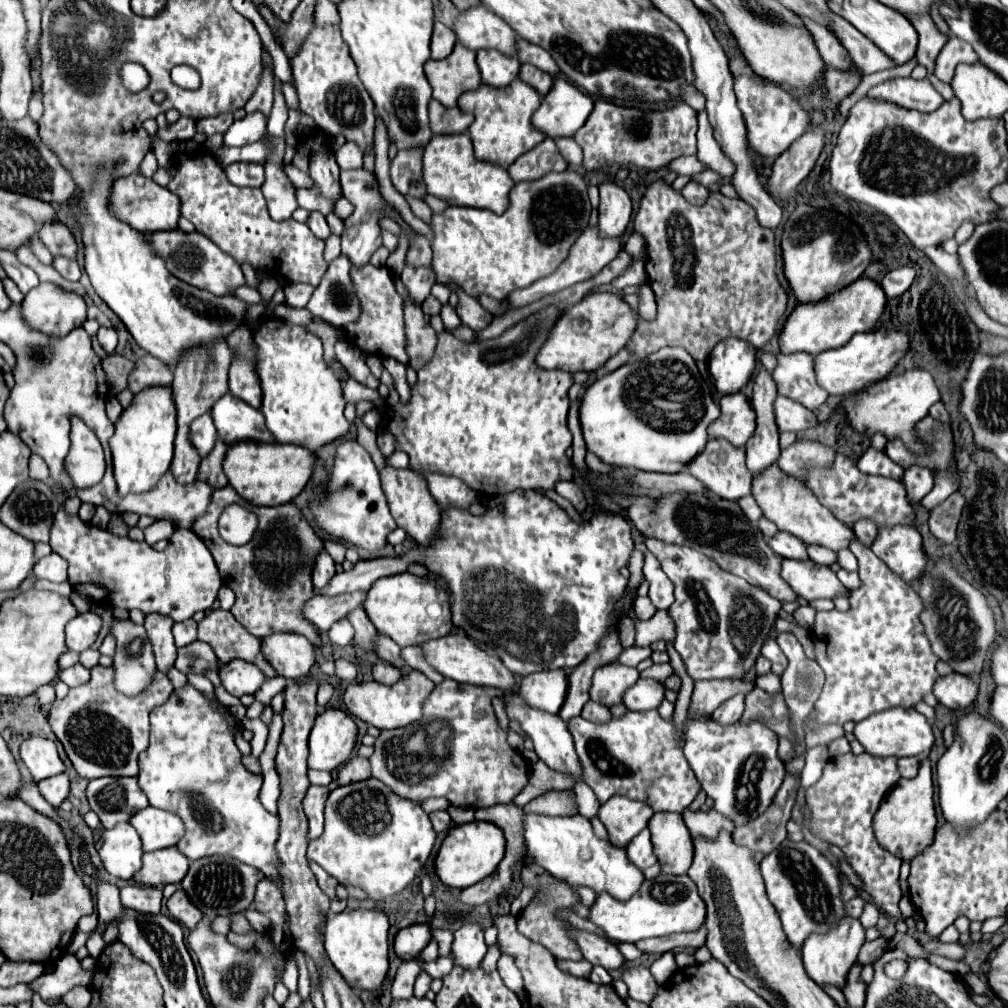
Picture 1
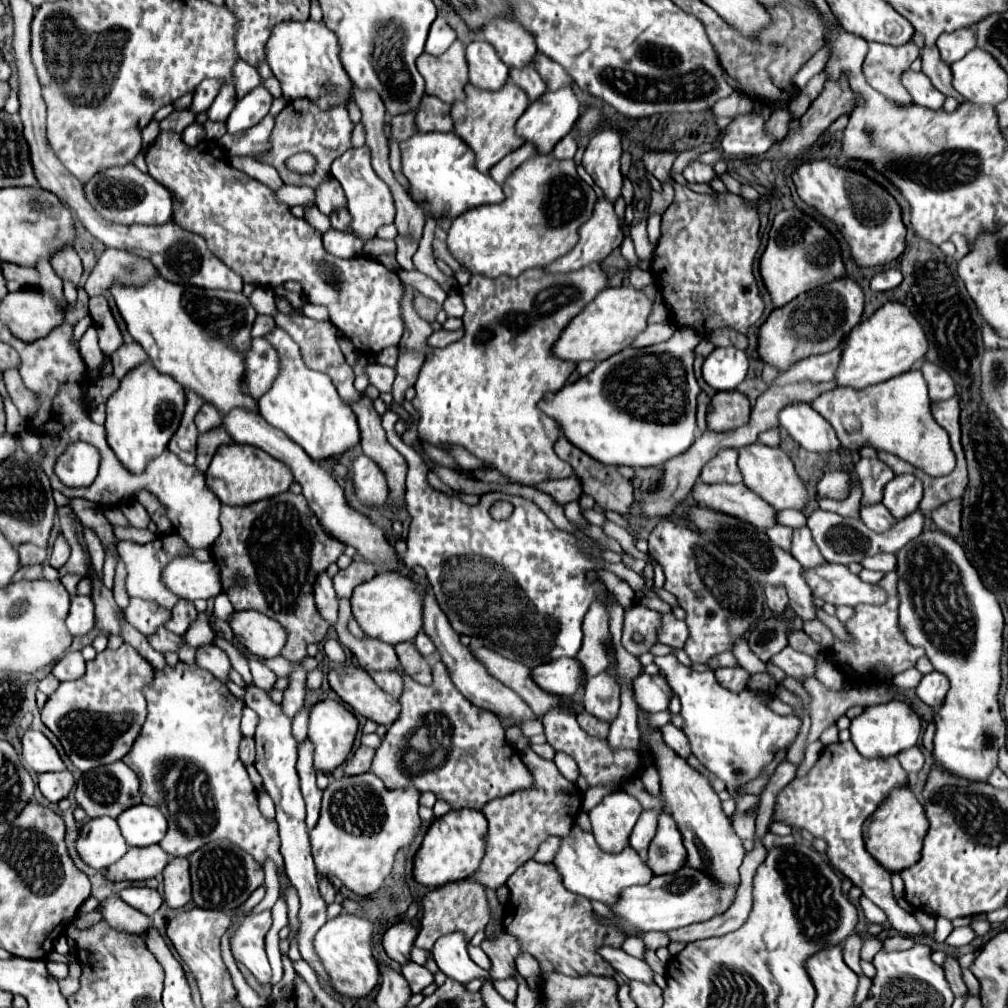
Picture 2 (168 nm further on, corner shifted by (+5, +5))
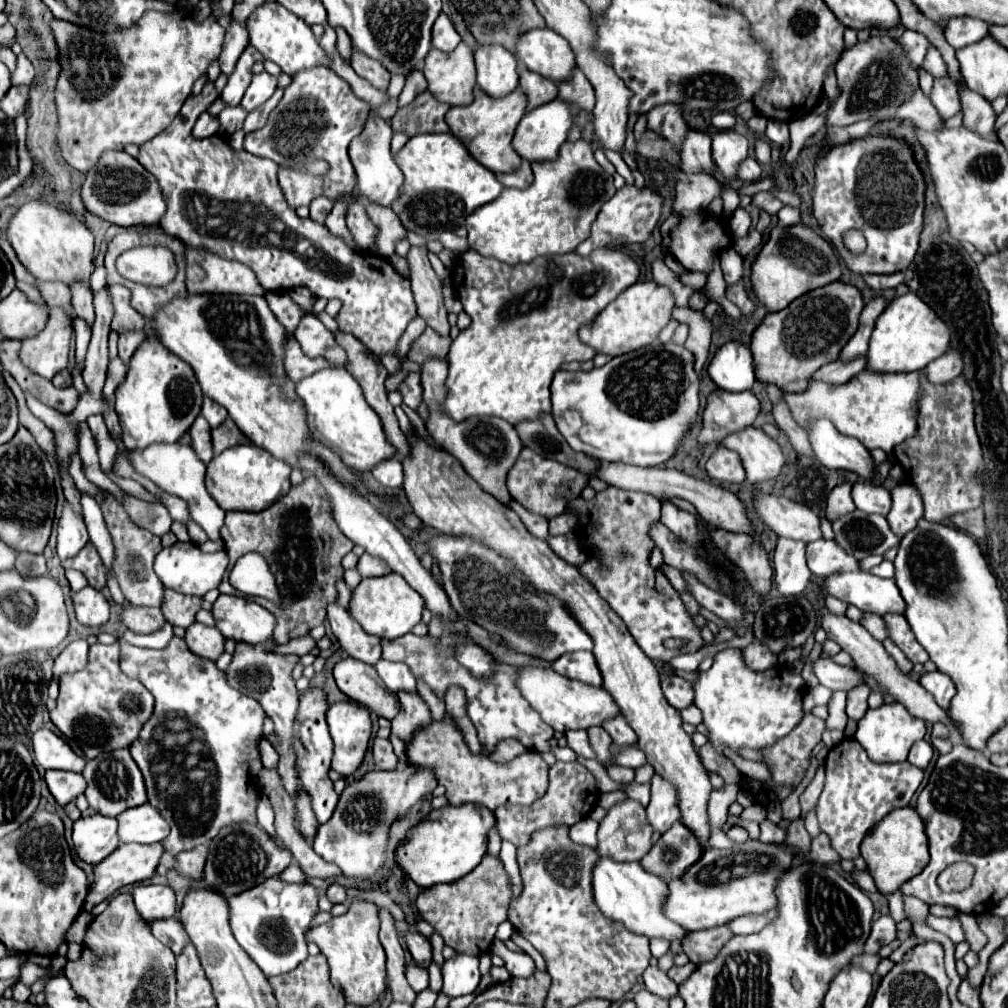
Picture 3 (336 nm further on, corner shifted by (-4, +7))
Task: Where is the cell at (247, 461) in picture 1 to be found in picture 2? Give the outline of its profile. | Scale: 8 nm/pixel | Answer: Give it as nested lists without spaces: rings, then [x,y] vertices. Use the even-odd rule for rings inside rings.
[[[231,443],[219,447],[215,459],[211,461],[211,467],[205,471],[205,479],[207,487],[225,505],[251,505],[255,501],[269,499],[277,493],[287,491],[293,483],[291,469],[285,463],[279,463],[279,459],[245,443]]]

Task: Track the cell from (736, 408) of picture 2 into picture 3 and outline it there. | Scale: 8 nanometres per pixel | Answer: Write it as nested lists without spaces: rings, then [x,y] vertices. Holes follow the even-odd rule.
[[[714,391],[708,397],[704,419],[702,419],[702,431],[700,441],[722,441],[734,431],[742,431],[754,423],[754,419],[760,413],[760,403],[752,395],[752,391],[742,393],[730,393],[730,391]]]

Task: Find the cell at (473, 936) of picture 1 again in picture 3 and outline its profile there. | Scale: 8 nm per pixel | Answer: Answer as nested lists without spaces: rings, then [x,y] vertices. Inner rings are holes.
[[[456,953],[452,959],[444,961],[442,977],[444,987],[442,991],[448,997],[460,997],[466,993],[474,993],[480,983],[480,959],[478,955],[470,953]]]

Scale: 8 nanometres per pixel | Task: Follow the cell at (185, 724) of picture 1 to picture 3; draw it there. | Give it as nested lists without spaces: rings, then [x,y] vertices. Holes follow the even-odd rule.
[[[174,637],[174,639],[170,641],[170,645],[168,645],[166,649],[162,649],[162,651],[142,649],[142,647],[134,647],[134,645],[128,645],[128,643],[122,641],[120,667],[122,667],[122,671],[124,671],[128,677],[138,679],[138,681],[154,695],[154,699],[156,699],[154,715],[150,717],[150,721],[148,721],[148,723],[144,725],[144,729],[140,731],[140,737],[130,745],[130,753],[132,753],[132,759],[138,763],[138,767],[140,767],[140,771],[142,771],[142,775],[144,775],[146,791],[148,791],[148,803],[154,805],[154,807],[164,815],[164,819],[170,823],[170,827],[172,827],[170,835],[162,841],[162,845],[166,847],[166,851],[168,851],[170,855],[178,855],[180,851],[194,849],[194,847],[198,847],[198,845],[202,845],[202,843],[206,845],[206,843],[210,843],[210,841],[218,835],[218,831],[220,831],[224,825],[232,825],[232,823],[252,823],[252,825],[256,825],[256,805],[258,805],[258,797],[260,797],[260,785],[258,785],[256,775],[252,773],[252,771],[256,771],[256,767],[250,769],[250,765],[252,765],[252,761],[258,763],[258,755],[260,755],[260,753],[258,753],[258,741],[260,741],[260,737],[262,737],[262,719],[266,717],[266,713],[264,713],[264,709],[260,707],[260,703],[258,703],[256,699],[248,697],[248,695],[240,693],[238,689],[232,689],[232,687],[228,685],[224,673],[216,667],[216,663],[212,663],[212,661],[208,661],[208,659],[202,659],[202,657],[196,657],[196,655],[188,649],[186,641],[184,641],[184,639],[178,639],[178,637]]]

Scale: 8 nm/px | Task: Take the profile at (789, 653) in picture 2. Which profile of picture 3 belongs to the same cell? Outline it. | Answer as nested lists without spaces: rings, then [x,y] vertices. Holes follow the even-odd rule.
[[[818,657],[816,661],[812,661],[812,671],[818,677],[818,681],[832,691],[838,691],[838,689],[850,691],[852,687],[864,681],[858,669],[838,665],[830,657]]]

